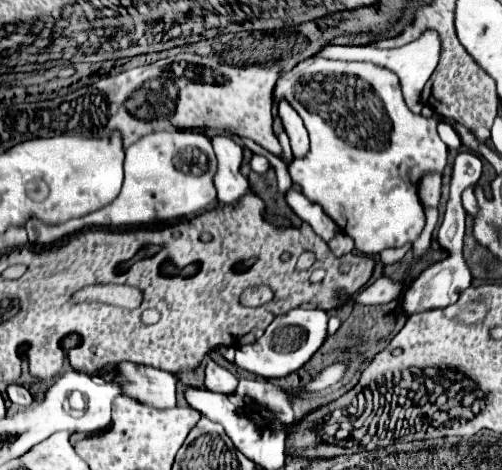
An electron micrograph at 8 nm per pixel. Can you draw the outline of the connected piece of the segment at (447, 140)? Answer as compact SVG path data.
M441 121L437 129L439 129L439 137L441 137L441 141L443 141L449 149L459 149L459 147L461 147L461 139L459 139L457 131L455 131L449 123Z

